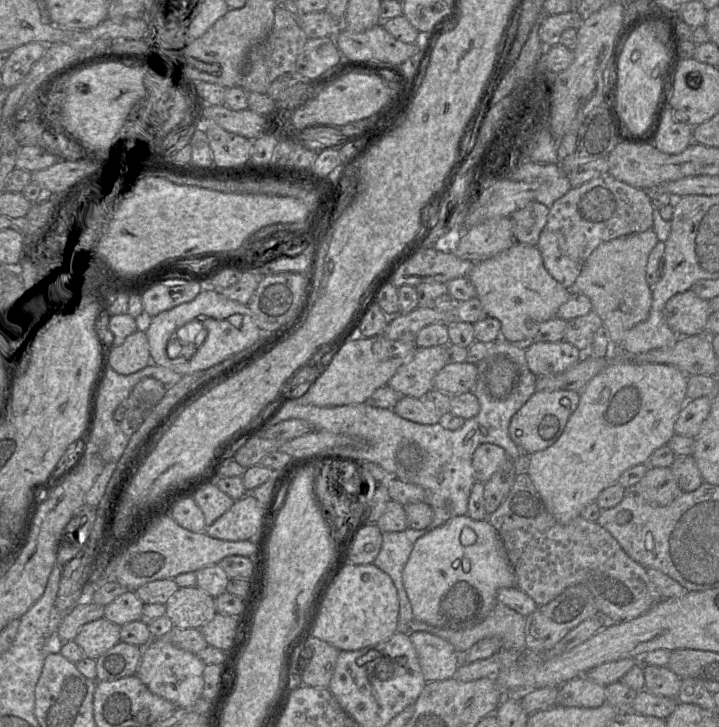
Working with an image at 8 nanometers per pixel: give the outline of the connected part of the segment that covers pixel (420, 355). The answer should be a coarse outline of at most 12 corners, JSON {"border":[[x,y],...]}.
{"border":[[446,346],[416,348],[387,385],[419,399],[446,364]]}

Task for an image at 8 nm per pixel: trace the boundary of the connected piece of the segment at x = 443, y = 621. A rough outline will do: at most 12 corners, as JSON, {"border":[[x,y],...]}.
{"border":[[467,514],[416,540],[413,619],[483,621],[516,576],[497,530]]}

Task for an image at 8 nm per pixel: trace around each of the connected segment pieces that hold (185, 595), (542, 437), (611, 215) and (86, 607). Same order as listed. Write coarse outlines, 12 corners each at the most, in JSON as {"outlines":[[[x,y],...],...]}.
{"outlines":[[[179,587],[166,604],[175,627],[201,628],[217,611],[199,587]],[[538,390],[513,415],[523,453],[560,437],[580,392]],[[609,174],[550,208],[536,245],[571,288],[600,243],[652,228],[648,191]],[[91,594],[64,617],[57,629],[62,641],[80,628],[104,617],[105,606]]]}

